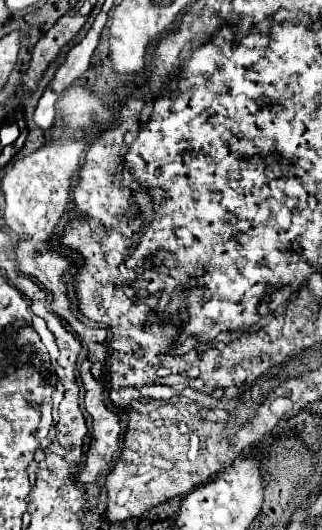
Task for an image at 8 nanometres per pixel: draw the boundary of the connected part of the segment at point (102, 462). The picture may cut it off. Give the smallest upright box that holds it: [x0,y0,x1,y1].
[77,366,121,482]

